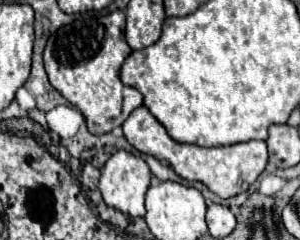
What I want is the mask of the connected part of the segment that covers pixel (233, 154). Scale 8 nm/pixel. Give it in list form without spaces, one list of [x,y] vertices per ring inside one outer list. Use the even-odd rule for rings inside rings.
[[[137,107],[125,119],[123,135],[137,151],[145,155],[153,155],[159,161],[167,161],[179,177],[187,181],[201,181],[221,199],[229,199],[247,191],[257,181],[257,177],[265,171],[265,165],[267,165],[265,141],[245,141],[245,143],[235,143],[227,147],[199,147],[199,145],[175,143],[167,135],[165,127],[145,107]]]

